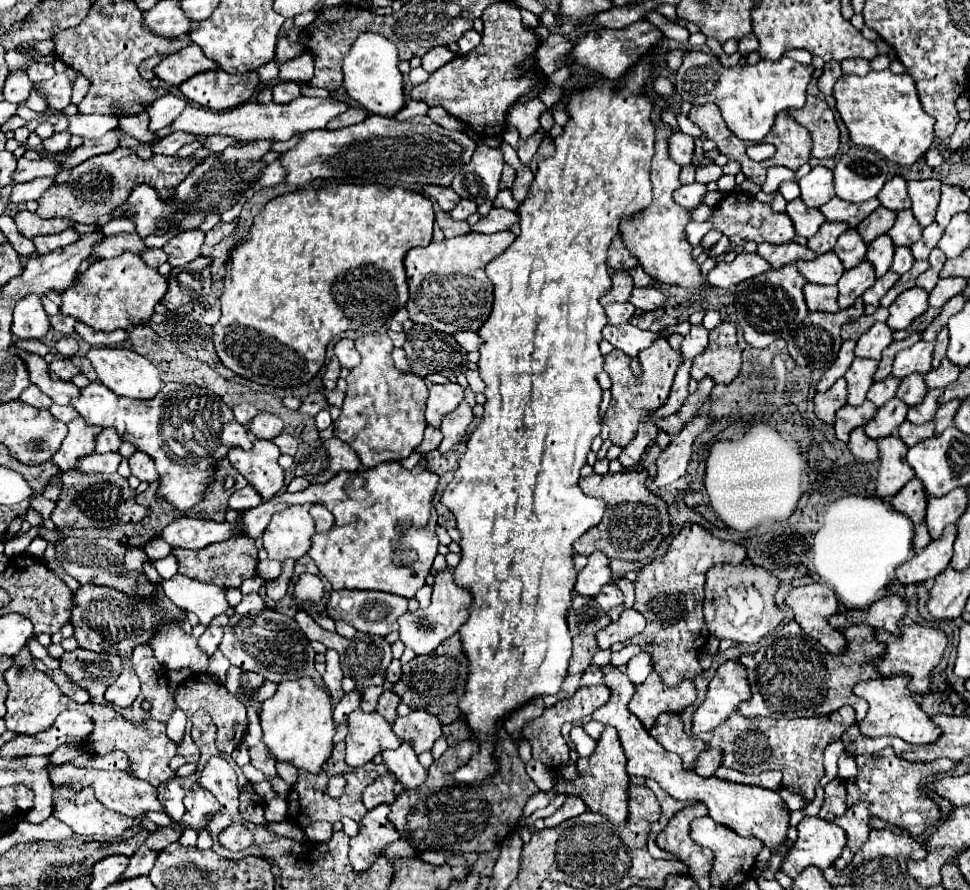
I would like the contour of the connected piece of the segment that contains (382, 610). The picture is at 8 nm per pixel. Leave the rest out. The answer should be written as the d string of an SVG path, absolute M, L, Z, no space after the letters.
M343 589L343 591L331 593L327 611L329 611L331 619L347 621L357 631L385 637L397 625L397 617L407 613L407 599L393 595L393 593L383 593L383 591L347 591L347 589Z

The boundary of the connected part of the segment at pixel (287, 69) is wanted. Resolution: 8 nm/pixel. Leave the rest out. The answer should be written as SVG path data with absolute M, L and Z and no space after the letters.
M303 53L303 55L279 65L277 81L307 83L311 77L313 77L313 59L311 59L309 53Z

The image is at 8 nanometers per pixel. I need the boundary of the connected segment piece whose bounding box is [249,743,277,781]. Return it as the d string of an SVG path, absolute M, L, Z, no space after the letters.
M263 743L255 745L253 749L249 749L249 755L251 755L251 765L259 771L265 773L265 777L269 777L267 781L271 781L273 777L277 777L277 767L275 767L275 759L269 755L267 747Z

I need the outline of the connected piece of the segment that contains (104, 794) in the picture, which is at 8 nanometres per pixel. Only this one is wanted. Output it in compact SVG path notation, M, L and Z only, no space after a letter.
M67 763L61 767L51 768L49 775L53 787L65 787L65 789L75 789L75 791L91 787L95 791L95 799L99 803L103 803L107 809L113 809L127 817L143 817L147 811L163 811L163 807L157 799L157 787L149 785L143 779L131 777L127 771L105 773L105 771L95 771L95 769L77 769L71 763Z

